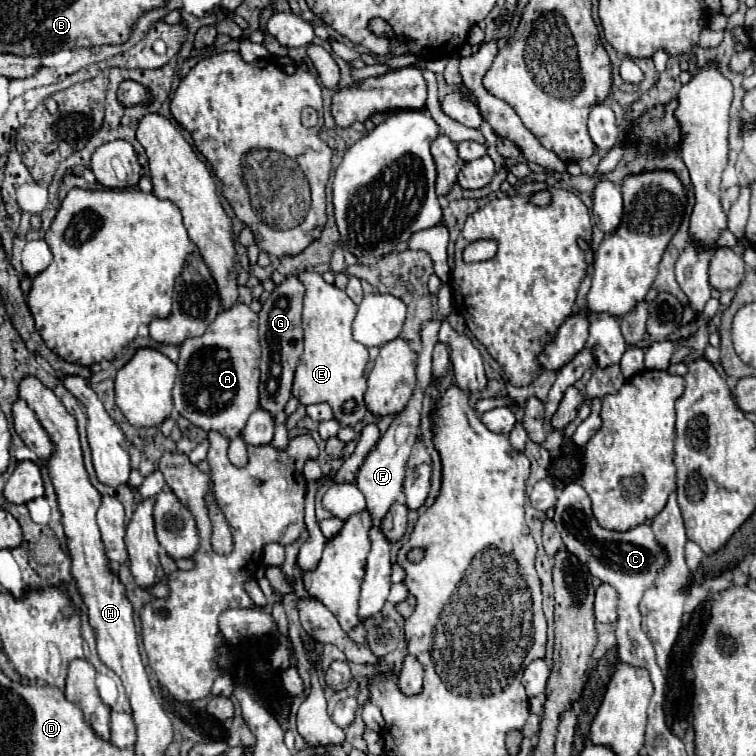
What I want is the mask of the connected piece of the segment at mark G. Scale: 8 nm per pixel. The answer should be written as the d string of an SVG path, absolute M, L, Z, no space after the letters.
M299 274L287 276L269 298L263 302L259 312L259 340L263 348L261 356L261 382L259 382L259 408L277 416L285 410L285 404L291 398L291 382L293 372L297 368L299 356L303 352L303 328L301 328L301 308L303 308L303 294L305 286L299 280Z

